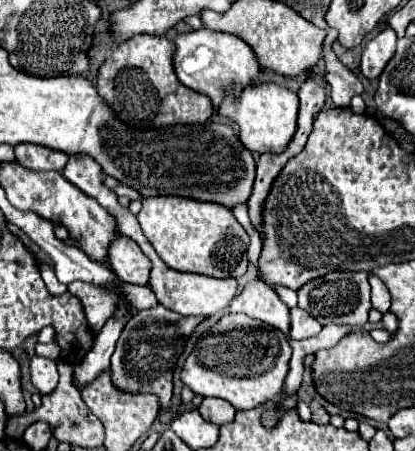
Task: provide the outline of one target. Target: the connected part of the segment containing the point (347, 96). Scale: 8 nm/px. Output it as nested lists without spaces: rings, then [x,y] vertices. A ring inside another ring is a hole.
[[[328,32],[324,42],[324,60],[326,60],[326,80],[330,84],[330,98],[334,106],[350,106],[353,96],[361,95],[364,87],[358,76],[340,64],[336,54],[332,52],[332,42],[336,40],[336,32]]]

